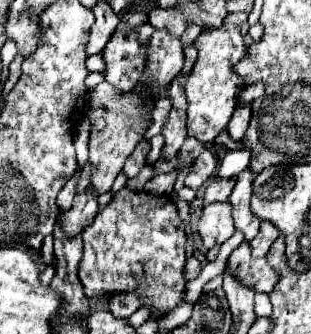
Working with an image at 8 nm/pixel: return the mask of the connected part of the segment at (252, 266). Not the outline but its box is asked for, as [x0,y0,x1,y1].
[226,244,276,294]

